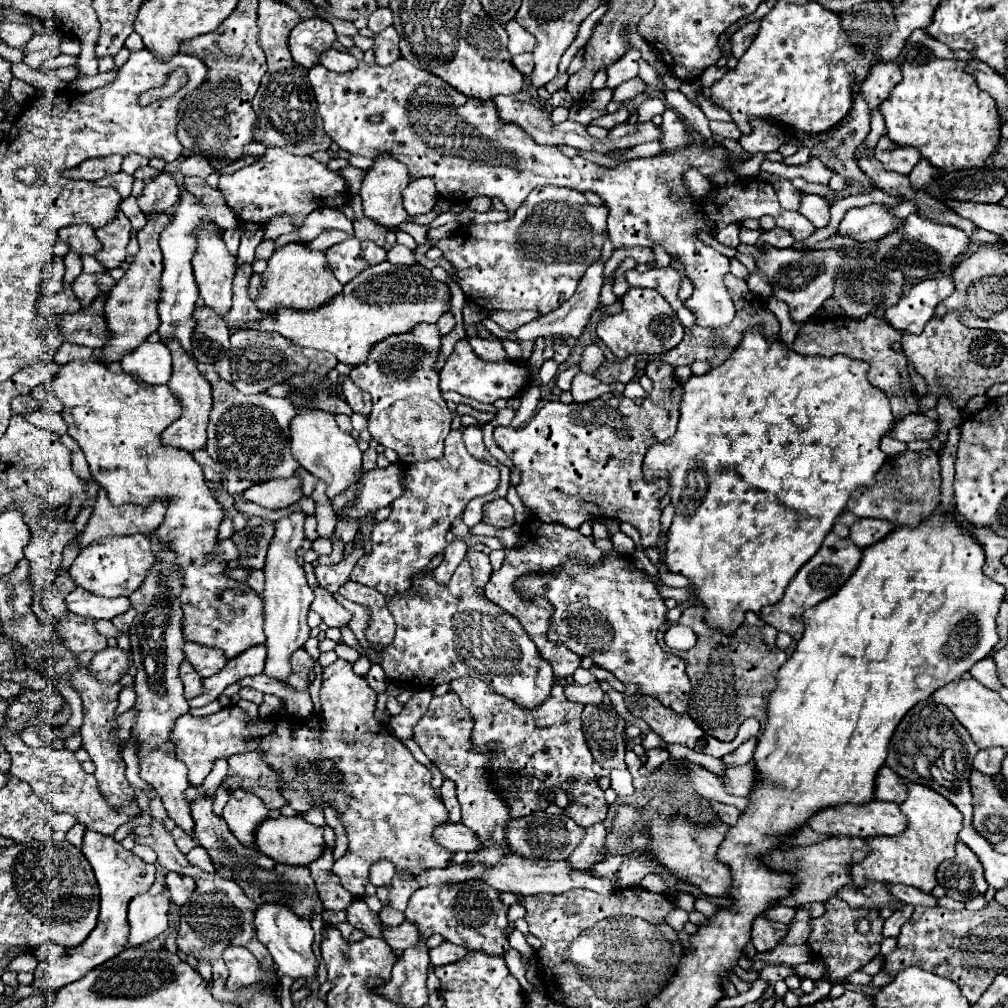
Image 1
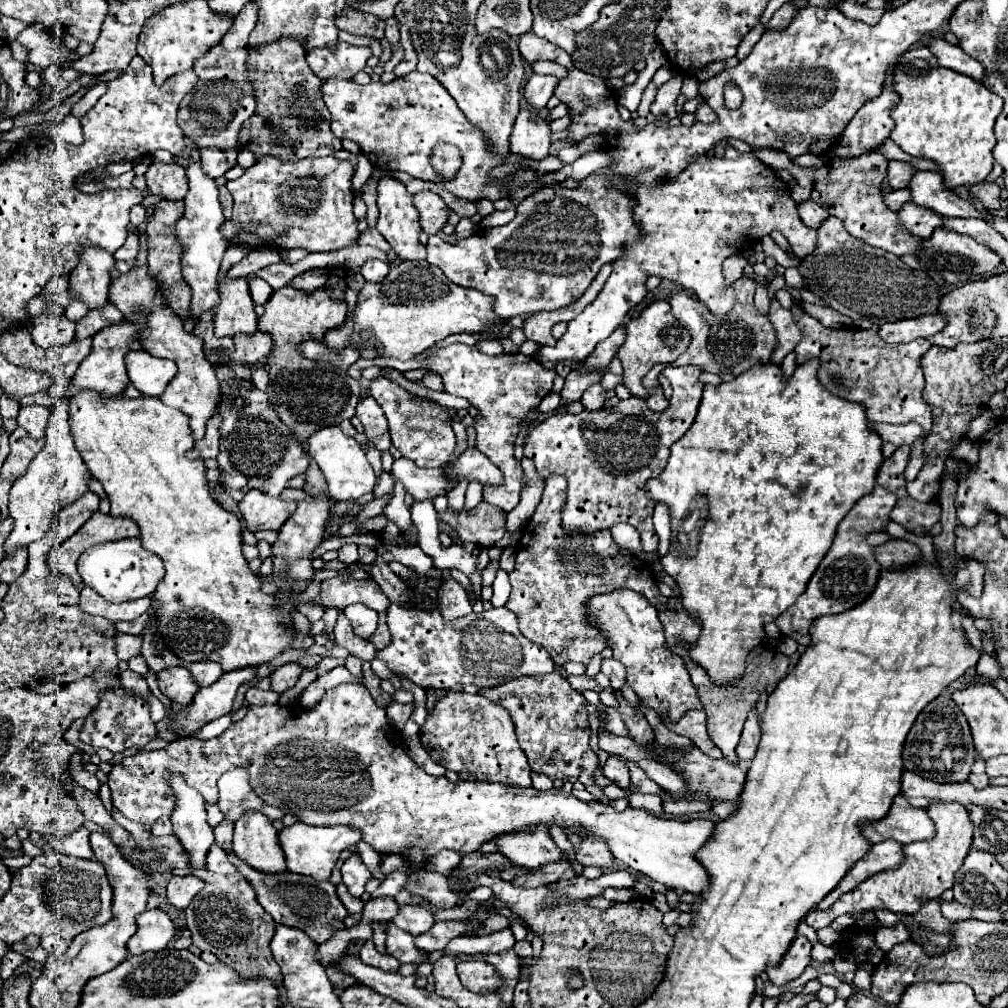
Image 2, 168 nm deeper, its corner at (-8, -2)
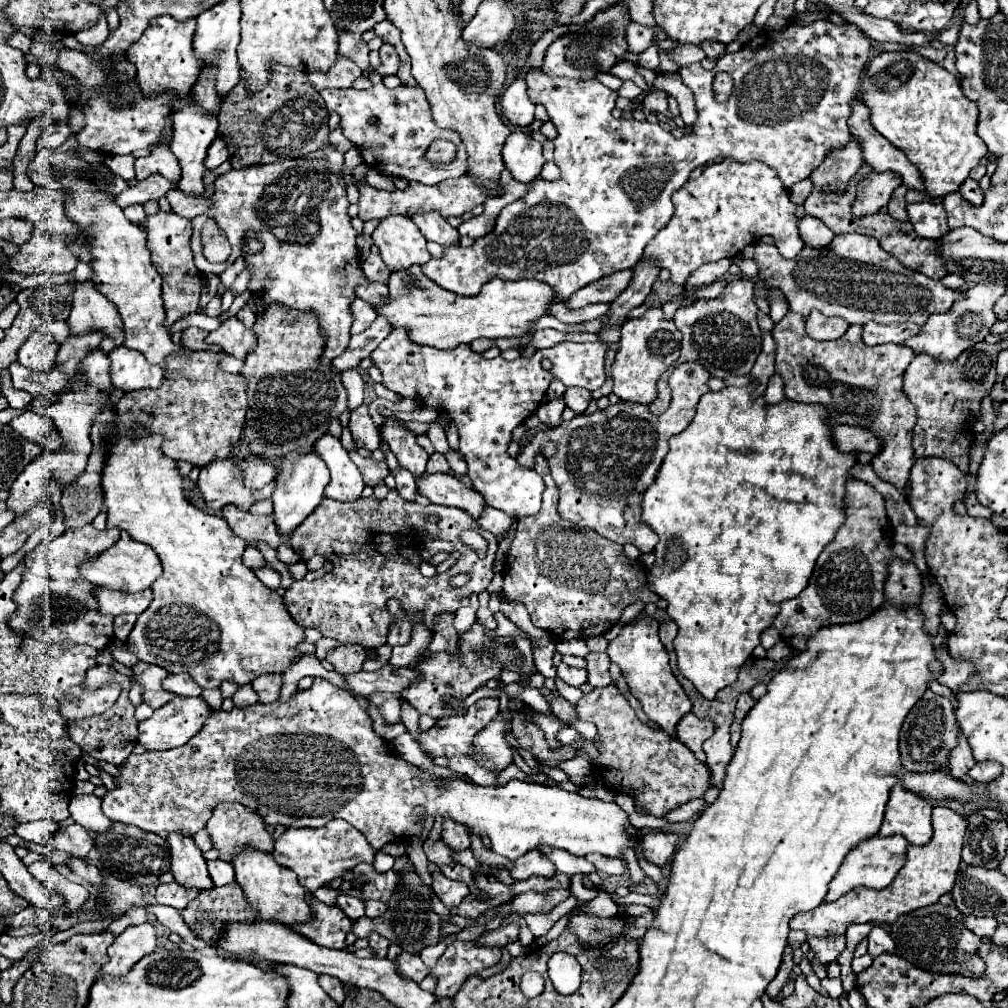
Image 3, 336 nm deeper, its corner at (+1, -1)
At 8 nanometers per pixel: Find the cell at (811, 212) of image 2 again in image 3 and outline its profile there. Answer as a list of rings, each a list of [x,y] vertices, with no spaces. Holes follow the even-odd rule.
[[[809,215],[799,219],[799,233],[807,245],[819,247],[819,249],[827,247],[835,235],[831,229],[821,225],[821,221],[817,221],[817,217],[809,217]]]

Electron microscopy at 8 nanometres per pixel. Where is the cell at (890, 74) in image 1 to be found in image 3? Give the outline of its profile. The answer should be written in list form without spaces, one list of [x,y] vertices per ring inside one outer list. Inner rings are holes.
[[[851,135],[849,145],[833,149],[833,153],[829,153],[829,157],[825,157],[825,161],[811,173],[811,181],[819,187],[827,185],[831,191],[843,191],[861,165],[861,145],[857,145],[857,137]]]

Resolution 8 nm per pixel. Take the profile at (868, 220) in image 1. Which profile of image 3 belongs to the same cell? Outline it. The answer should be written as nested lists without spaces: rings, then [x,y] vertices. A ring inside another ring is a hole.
[[[929,201],[913,203],[913,205],[907,205],[907,215],[919,237],[939,239],[949,231],[943,205],[935,205]]]

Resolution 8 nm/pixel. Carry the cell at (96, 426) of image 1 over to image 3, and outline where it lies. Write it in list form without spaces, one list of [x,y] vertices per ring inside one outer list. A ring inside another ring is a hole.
[[[113,421],[113,423],[107,425],[105,465],[103,465],[103,473],[101,473],[101,489],[103,489],[103,497],[105,497],[105,505],[107,505],[107,527],[121,527],[135,541],[149,545],[157,553],[157,557],[161,559],[161,565],[163,565],[161,577],[157,577],[157,581],[151,585],[151,589],[153,589],[153,601],[137,617],[137,623],[135,623],[131,635],[127,637],[127,649],[131,653],[135,653],[139,661],[145,661],[145,663],[151,663],[151,665],[159,665],[159,667],[167,669],[169,673],[189,673],[203,689],[217,689],[225,679],[235,681],[239,685],[245,685],[245,683],[251,683],[261,673],[281,673],[281,671],[285,671],[293,661],[299,659],[299,653],[297,653],[295,647],[297,647],[297,643],[303,641],[303,629],[289,617],[289,613],[287,613],[287,609],[283,605],[283,597],[279,597],[273,589],[265,587],[255,577],[255,573],[241,563],[241,555],[243,555],[247,543],[241,541],[241,537],[237,537],[229,529],[229,525],[225,525],[225,519],[223,517],[203,513],[201,509],[197,509],[195,505],[191,505],[187,501],[187,497],[183,495],[183,477],[179,473],[177,461],[175,459],[169,459],[169,457],[165,457],[161,453],[161,443],[163,443],[163,437],[157,435],[157,433],[147,433],[147,435],[135,439],[135,437],[129,437],[127,435],[127,431],[125,431],[125,427],[121,423]]]

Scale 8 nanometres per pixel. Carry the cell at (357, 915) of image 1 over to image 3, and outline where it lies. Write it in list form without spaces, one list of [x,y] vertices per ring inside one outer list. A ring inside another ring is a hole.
[[[401,953],[401,955],[397,955],[395,961],[397,961],[397,965],[399,965],[401,975],[403,975],[403,977],[409,977],[409,979],[413,979],[413,981],[417,981],[417,983],[419,983],[421,979],[425,979],[427,973],[429,973],[427,965],[421,961],[419,955]]]

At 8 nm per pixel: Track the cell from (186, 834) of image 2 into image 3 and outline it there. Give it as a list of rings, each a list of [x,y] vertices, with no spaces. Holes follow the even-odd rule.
[[[169,833],[167,843],[171,847],[171,873],[175,881],[179,881],[185,887],[197,889],[213,887],[203,851],[195,845],[193,837],[185,833]]]

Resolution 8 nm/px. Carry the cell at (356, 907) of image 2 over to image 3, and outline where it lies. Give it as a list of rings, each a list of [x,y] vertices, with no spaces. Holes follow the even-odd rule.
[[[339,893],[337,895],[337,905],[343,909],[343,913],[349,917],[349,919],[359,919],[365,915],[365,903],[357,897],[351,897],[351,895],[345,895],[345,893]]]

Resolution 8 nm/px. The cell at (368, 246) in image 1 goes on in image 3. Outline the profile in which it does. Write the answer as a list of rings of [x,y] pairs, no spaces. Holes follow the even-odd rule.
[[[367,279],[365,283],[361,283],[357,287],[355,293],[363,301],[367,301],[369,305],[381,305],[383,299],[387,297],[387,285],[385,283],[379,283],[379,281],[373,281],[373,279]]]

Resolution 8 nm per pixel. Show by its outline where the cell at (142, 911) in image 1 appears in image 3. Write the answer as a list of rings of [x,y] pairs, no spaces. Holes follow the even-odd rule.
[[[149,921],[127,927],[109,947],[111,961],[103,965],[101,975],[125,975],[143,955],[157,945],[157,927]]]

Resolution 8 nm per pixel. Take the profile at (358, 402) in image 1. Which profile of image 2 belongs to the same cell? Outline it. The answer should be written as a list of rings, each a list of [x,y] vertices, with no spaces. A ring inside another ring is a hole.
[[[368,396],[364,398],[358,408],[356,408],[356,416],[360,418],[362,426],[364,426],[364,434],[366,438],[378,448],[378,450],[388,450],[392,446],[391,438],[388,436],[388,422],[386,416],[382,412],[382,408],[378,406],[378,402]]]

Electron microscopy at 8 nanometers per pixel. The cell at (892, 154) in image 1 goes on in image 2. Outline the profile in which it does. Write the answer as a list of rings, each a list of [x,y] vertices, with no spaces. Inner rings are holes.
[[[890,160],[890,164],[888,164],[888,186],[890,186],[892,190],[908,188],[910,170],[914,170],[914,168],[912,168],[908,162]]]

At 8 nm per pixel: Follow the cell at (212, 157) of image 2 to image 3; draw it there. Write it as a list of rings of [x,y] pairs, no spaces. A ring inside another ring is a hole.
[[[217,137],[213,141],[213,145],[209,145],[209,153],[205,157],[205,169],[217,169],[227,159],[229,159],[227,145],[225,145],[225,141],[221,137]]]

